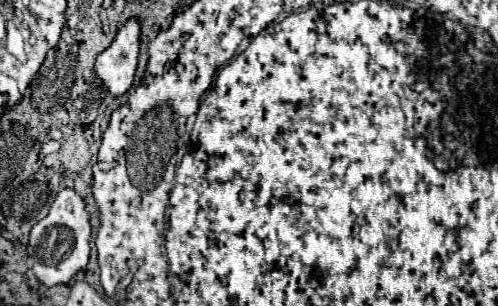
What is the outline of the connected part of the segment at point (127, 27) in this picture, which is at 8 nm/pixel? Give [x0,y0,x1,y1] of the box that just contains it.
[95,16,141,96]

